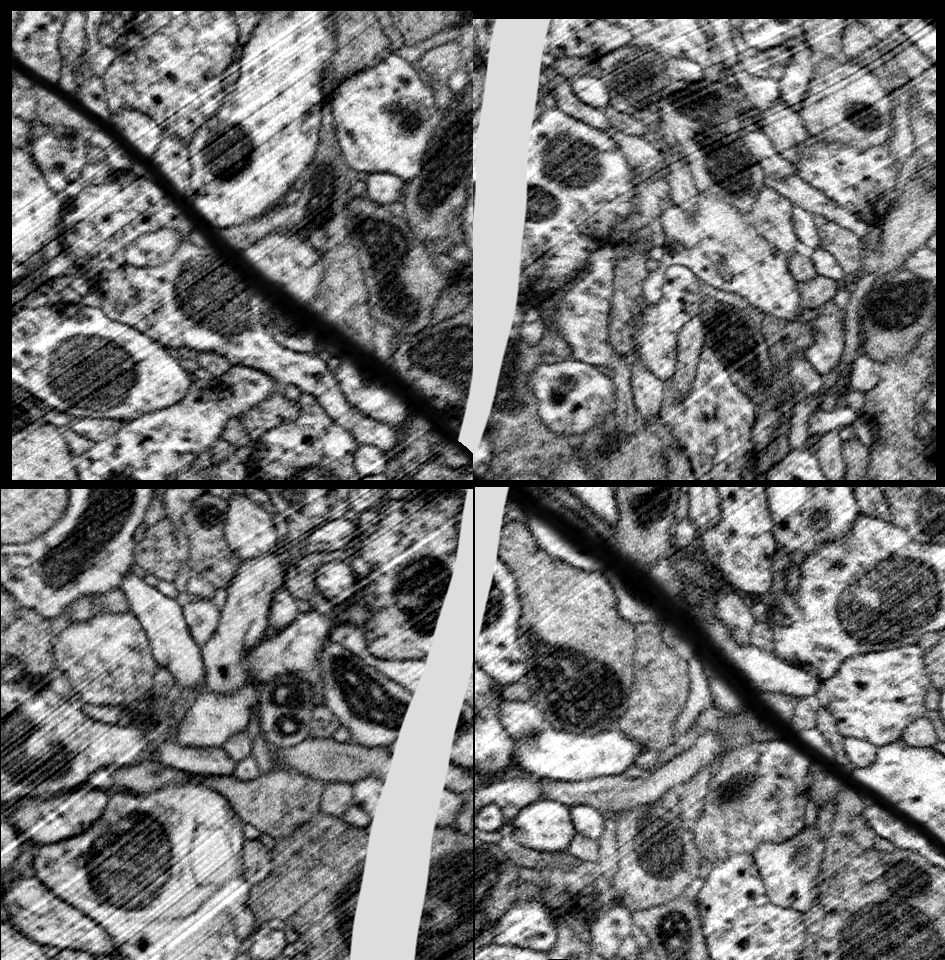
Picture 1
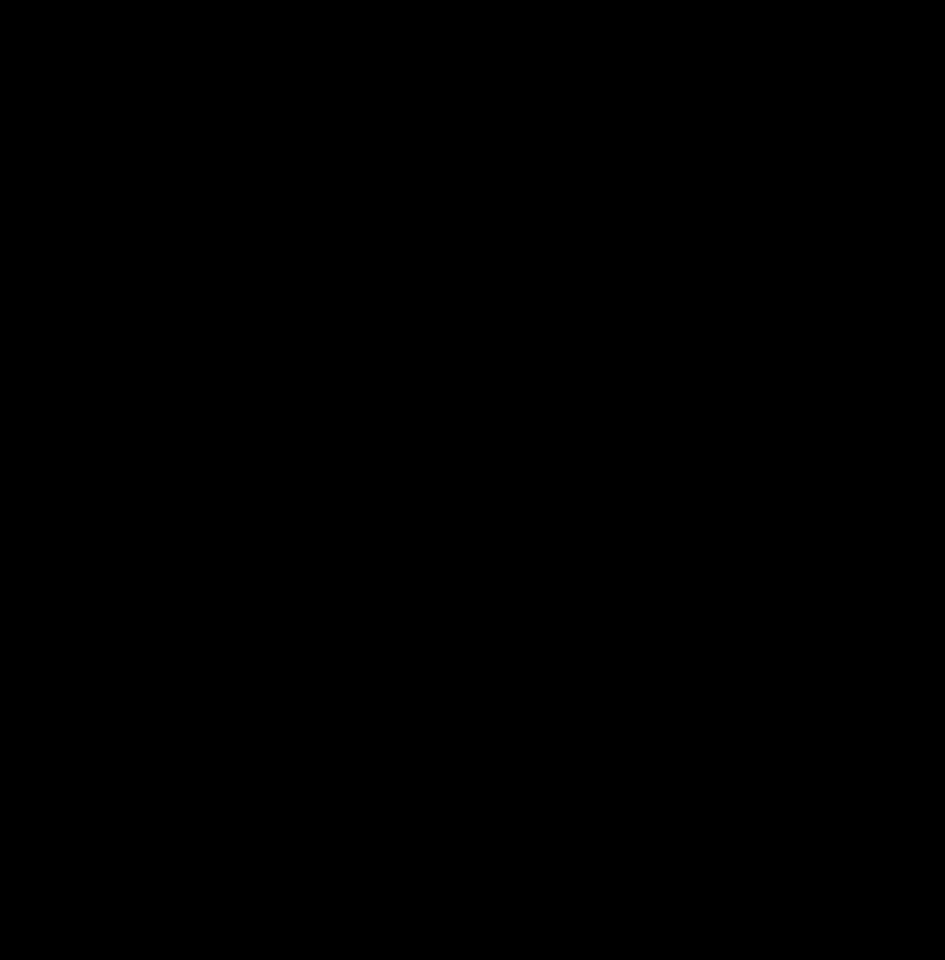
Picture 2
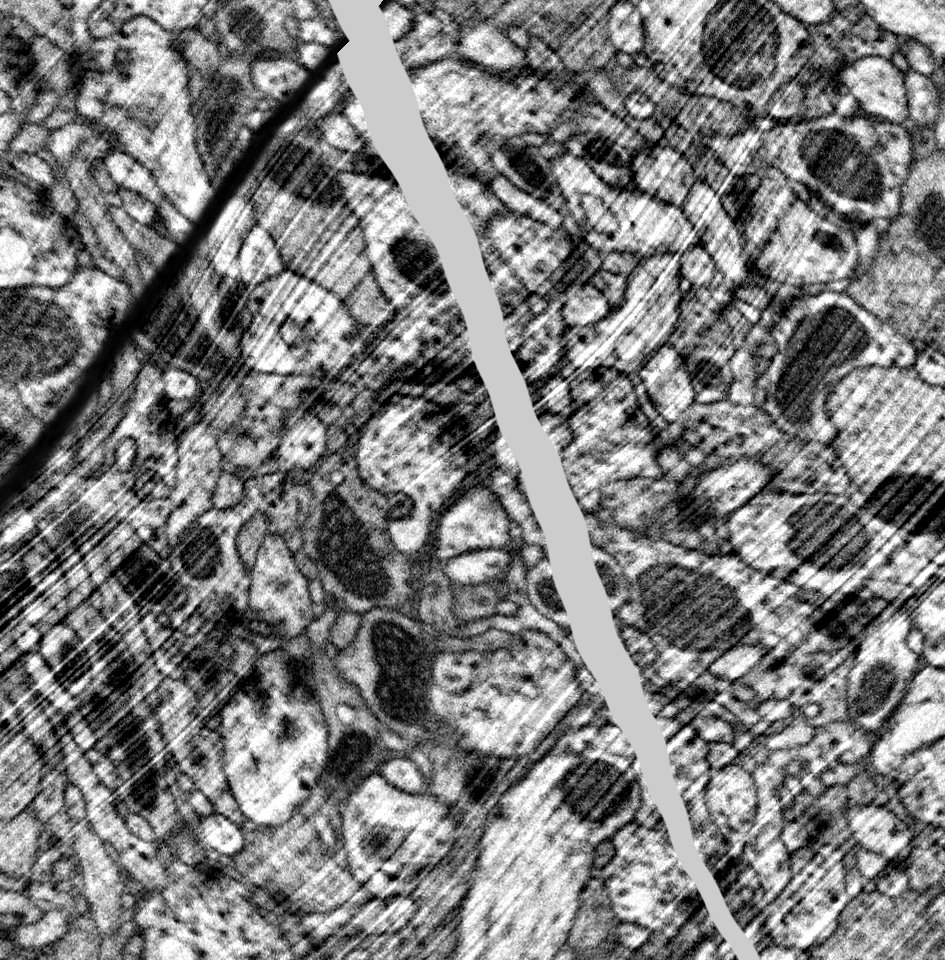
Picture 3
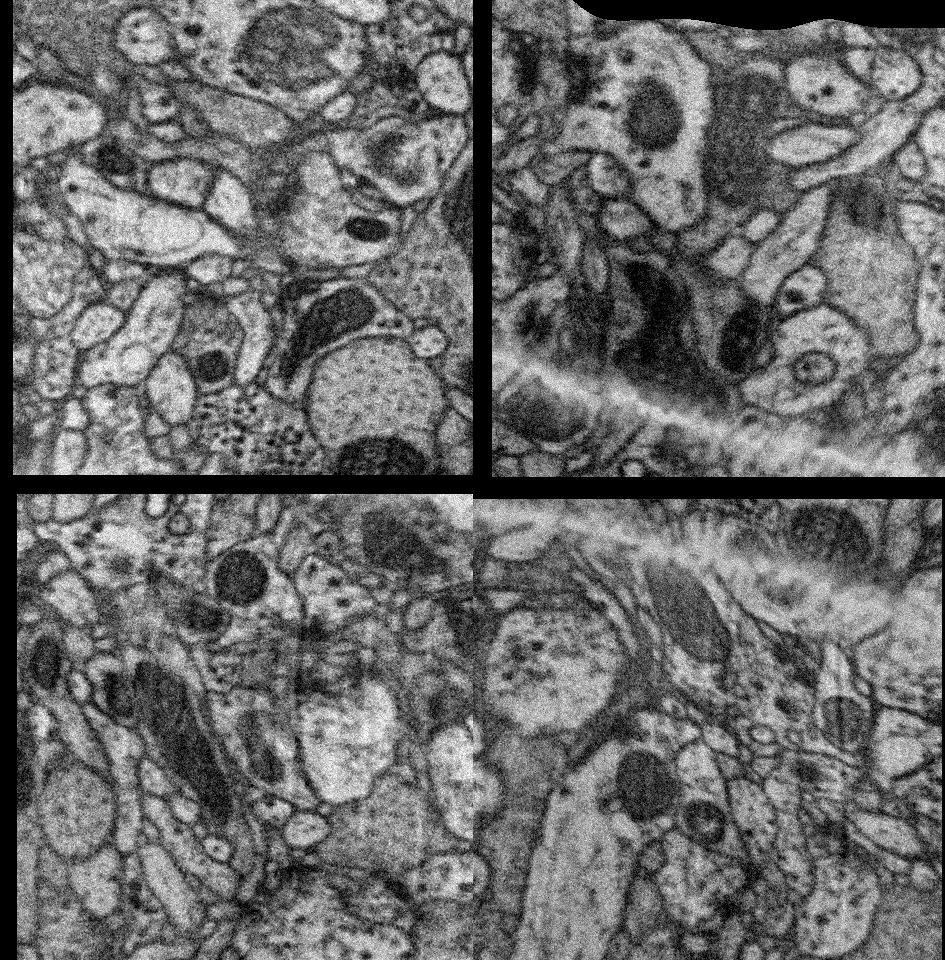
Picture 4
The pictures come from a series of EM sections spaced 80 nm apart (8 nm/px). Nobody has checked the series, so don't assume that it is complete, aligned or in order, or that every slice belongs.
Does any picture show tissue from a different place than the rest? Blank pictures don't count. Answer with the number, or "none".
none

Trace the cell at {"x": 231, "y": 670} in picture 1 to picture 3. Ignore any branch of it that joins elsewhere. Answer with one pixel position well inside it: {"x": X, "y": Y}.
{"x": 653, "y": 298}

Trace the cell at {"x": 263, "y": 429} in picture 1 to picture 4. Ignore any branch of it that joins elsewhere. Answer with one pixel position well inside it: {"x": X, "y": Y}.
{"x": 605, "y": 503}

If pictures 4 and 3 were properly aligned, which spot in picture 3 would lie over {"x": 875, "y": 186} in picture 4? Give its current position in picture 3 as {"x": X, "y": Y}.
{"x": 305, "y": 154}

